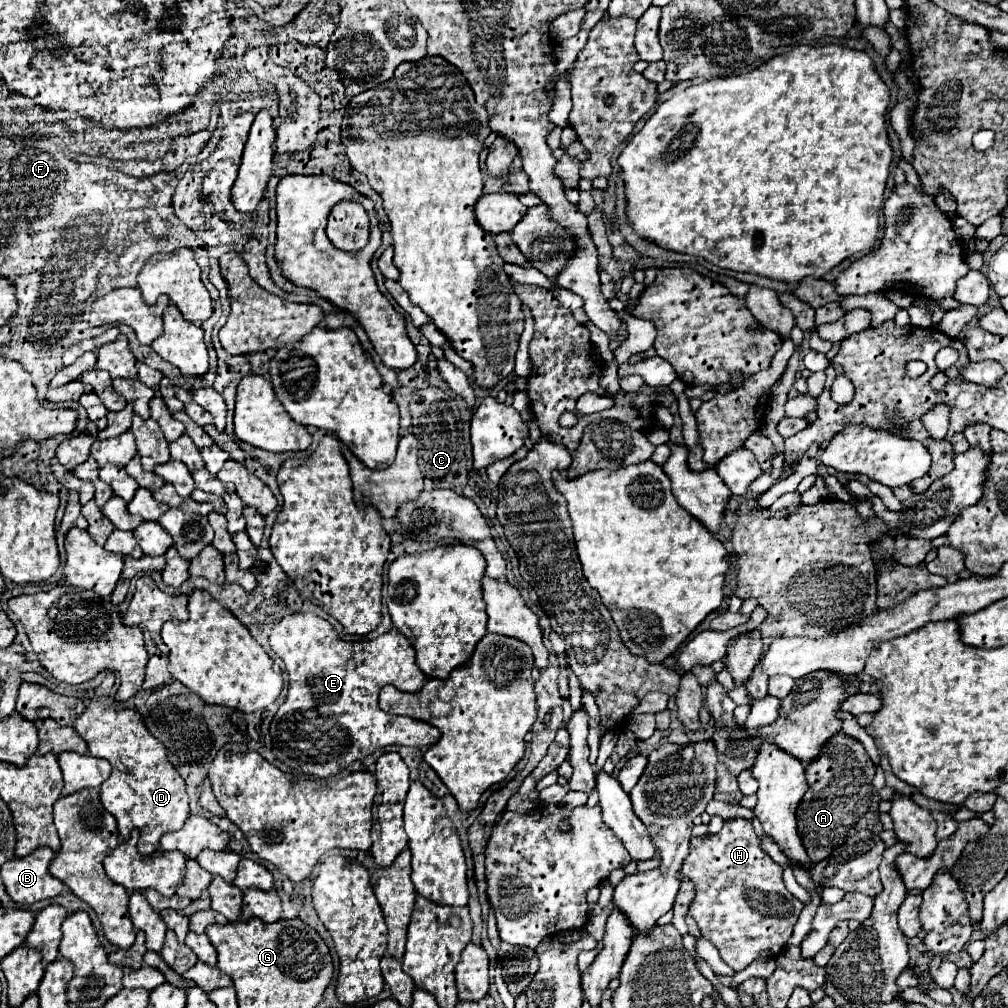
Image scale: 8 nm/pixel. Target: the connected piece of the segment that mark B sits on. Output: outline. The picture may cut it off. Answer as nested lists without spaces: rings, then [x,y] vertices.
[[[37,848],[35,852],[31,852],[25,858],[13,858],[9,862],[3,864],[1,868],[1,878],[5,884],[7,894],[21,906],[31,906],[39,900],[47,900],[47,898],[55,898],[57,894],[61,894],[63,890],[63,882],[55,876],[51,876],[49,872],[49,862],[53,860],[53,850],[51,848]]]

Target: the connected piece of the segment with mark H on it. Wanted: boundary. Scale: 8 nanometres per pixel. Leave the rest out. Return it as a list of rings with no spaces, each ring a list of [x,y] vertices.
[[[725,820],[723,828],[711,836],[691,838],[691,852],[683,860],[681,874],[691,880],[695,898],[689,914],[735,972],[747,968],[757,958],[775,958],[785,948],[795,920],[803,908],[783,884],[783,868],[763,852],[749,820]]]

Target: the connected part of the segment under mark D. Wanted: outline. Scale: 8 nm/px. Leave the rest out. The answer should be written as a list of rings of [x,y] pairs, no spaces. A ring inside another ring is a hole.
[[[91,702],[85,708],[85,712],[75,720],[73,728],[89,744],[91,756],[105,758],[113,766],[109,780],[105,780],[101,784],[101,804],[107,812],[111,812],[117,818],[119,834],[125,840],[129,840],[131,830],[137,828],[141,832],[141,838],[137,842],[139,854],[143,854],[143,856],[153,854],[159,848],[161,836],[169,834],[169,832],[177,832],[185,824],[185,820],[189,818],[189,798],[185,792],[185,784],[183,784],[183,778],[179,776],[179,772],[169,764],[165,746],[155,736],[149,734],[141,716],[135,710],[129,710],[129,708],[115,710],[113,706],[107,706],[101,702]]]

